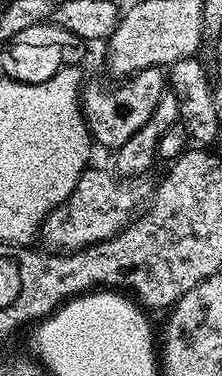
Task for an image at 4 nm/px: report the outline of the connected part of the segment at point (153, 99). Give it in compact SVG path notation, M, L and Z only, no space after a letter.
M164 68L144 69L133 74L132 77L126 77L114 89L108 89L101 81L84 82L81 90L81 111L85 115L85 121L89 124L89 135L98 146L101 145L109 151L115 151L147 119L151 119L151 111L159 107L159 99L167 92L167 73Z

